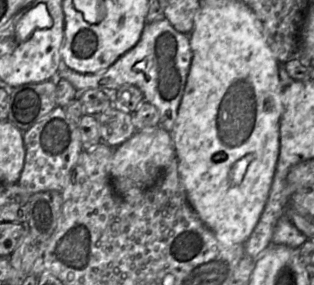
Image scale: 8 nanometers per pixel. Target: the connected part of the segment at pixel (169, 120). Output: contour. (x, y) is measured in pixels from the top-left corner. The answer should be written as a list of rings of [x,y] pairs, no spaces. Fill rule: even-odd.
[[[165,18],[152,23],[146,23],[137,44],[123,54],[115,63],[106,70],[84,74],[76,72],[65,66],[61,66],[57,78],[69,81],[79,92],[87,89],[99,89],[112,94],[125,84],[134,85],[142,92],[144,101],[153,105],[159,113],[159,125],[167,132],[171,132],[178,115],[179,105],[183,97],[187,76],[192,60],[189,35],[178,32]]]

